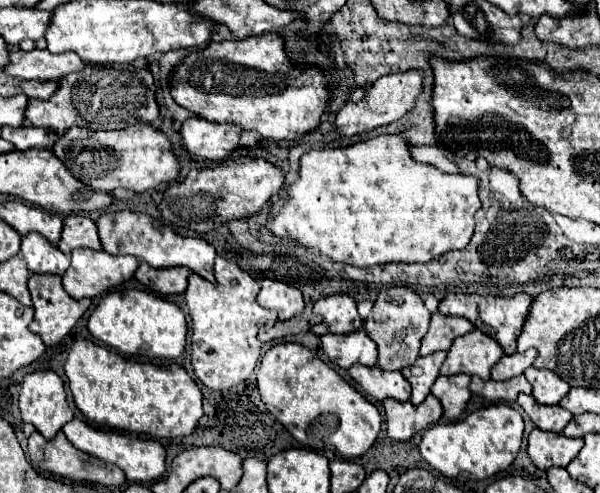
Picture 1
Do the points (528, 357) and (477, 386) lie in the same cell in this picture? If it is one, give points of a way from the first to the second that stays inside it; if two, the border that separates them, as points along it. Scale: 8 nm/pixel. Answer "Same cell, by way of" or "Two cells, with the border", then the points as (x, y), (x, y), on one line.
Two cells, with the border (491, 379), (495, 381), (504, 381), (509, 380), (510, 378), (520, 376), (524, 373)

